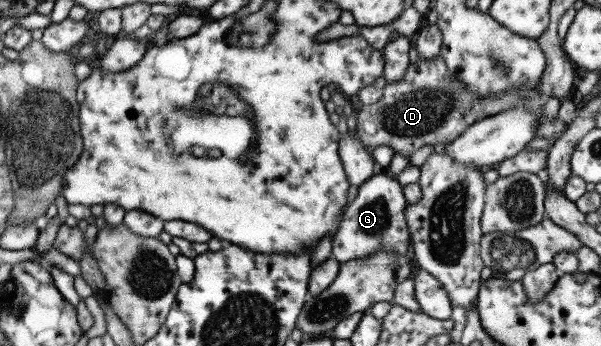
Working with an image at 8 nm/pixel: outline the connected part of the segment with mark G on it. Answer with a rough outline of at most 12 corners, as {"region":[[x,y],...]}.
{"region":[[377,170],[331,239],[339,264],[379,249],[409,256],[407,206]]}

